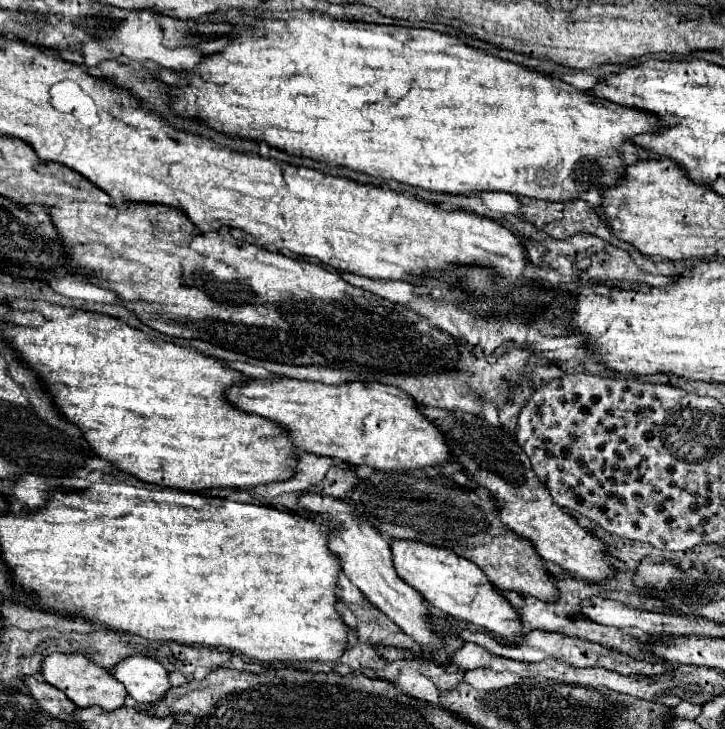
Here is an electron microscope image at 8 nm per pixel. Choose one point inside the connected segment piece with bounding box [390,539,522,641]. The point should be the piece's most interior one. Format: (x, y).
(457, 587)

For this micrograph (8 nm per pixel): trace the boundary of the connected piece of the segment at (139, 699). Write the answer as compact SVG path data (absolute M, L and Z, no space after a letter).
M144 655L122 659L112 669L112 675L126 687L128 695L138 705L152 705L170 689L168 671L158 661Z

